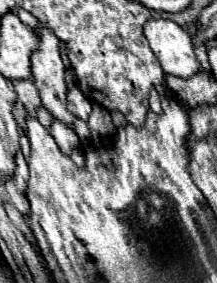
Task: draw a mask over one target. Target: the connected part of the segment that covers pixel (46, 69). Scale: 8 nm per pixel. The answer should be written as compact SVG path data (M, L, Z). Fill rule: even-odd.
M42 26L38 38L40 48L32 54L32 76L42 98L42 106L54 116L54 120L60 120L66 126L74 128L76 116L66 108L68 88L64 80L64 64L58 54L60 40L46 26Z

